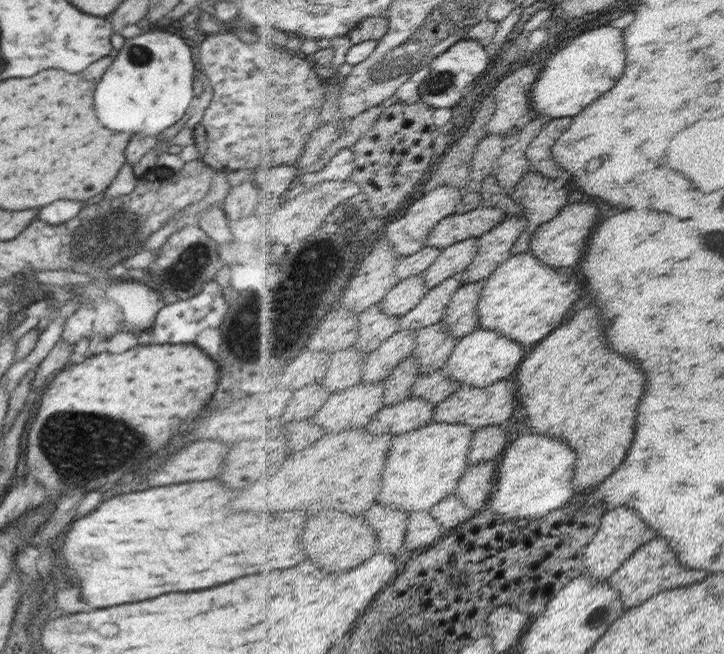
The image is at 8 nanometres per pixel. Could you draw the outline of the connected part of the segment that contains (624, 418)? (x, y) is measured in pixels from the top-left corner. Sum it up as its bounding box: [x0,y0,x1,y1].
[516,306,648,493]

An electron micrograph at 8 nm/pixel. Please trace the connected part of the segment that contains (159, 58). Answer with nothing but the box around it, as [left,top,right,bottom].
[94,30,198,139]

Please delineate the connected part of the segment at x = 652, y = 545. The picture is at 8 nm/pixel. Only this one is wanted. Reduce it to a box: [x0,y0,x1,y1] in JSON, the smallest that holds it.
[610,535,708,611]

